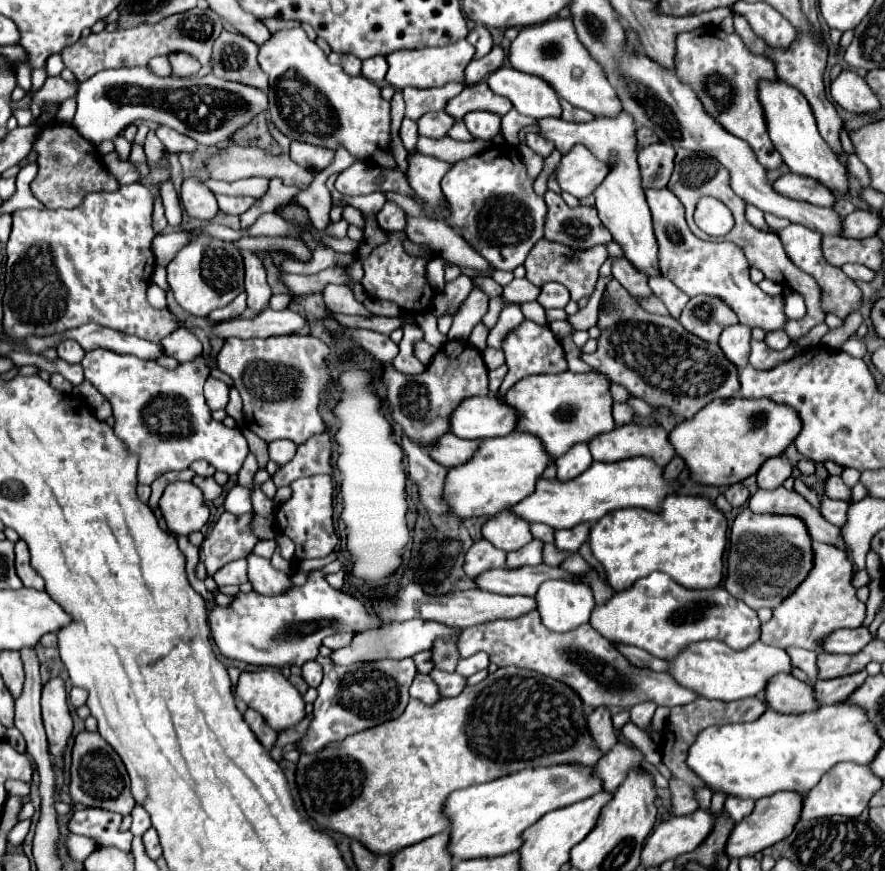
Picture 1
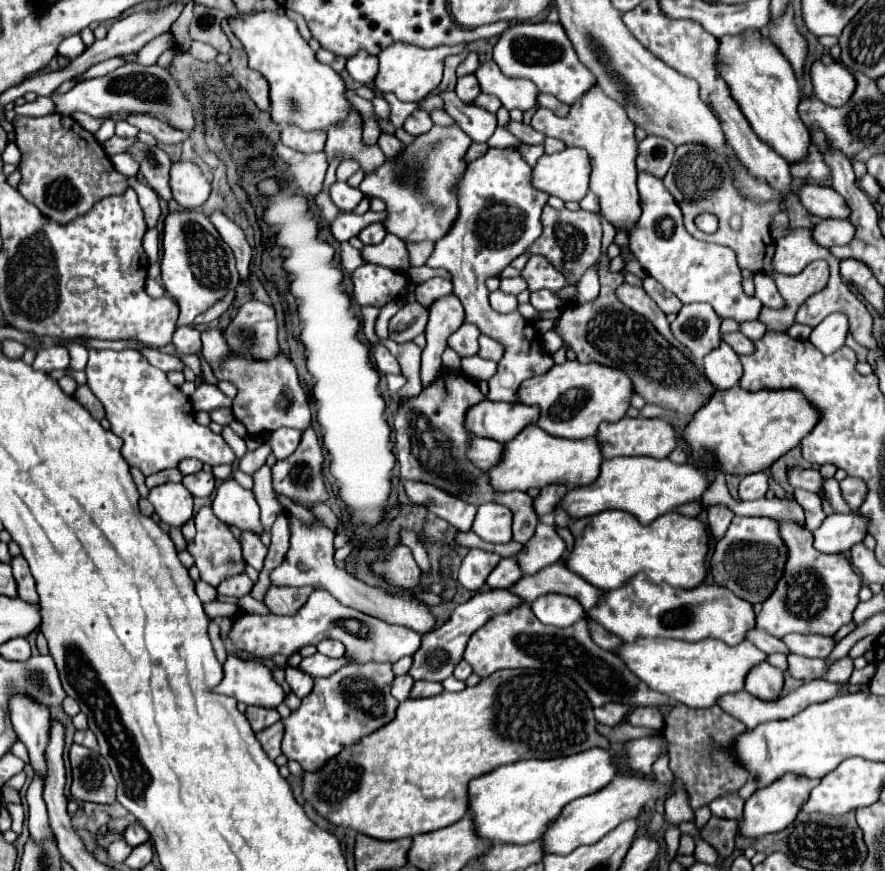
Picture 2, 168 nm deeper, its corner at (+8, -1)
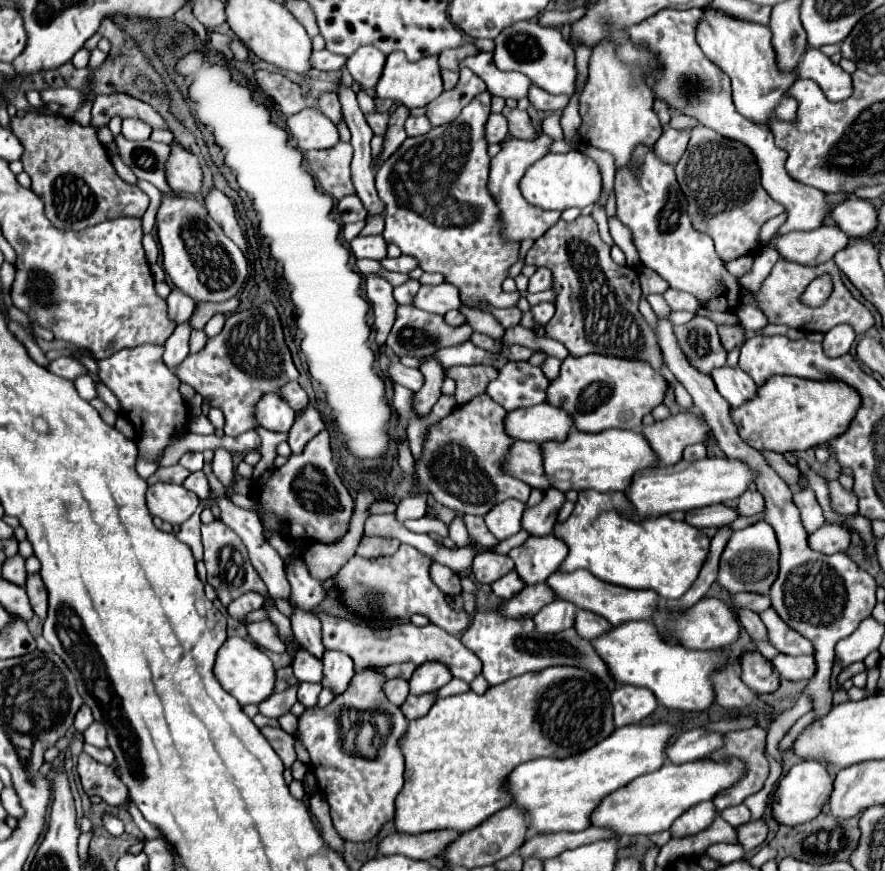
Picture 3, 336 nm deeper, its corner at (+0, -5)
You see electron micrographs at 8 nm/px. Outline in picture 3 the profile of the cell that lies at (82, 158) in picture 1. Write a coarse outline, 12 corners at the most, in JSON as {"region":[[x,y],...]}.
{"region":[[25,114],[31,190],[55,228],[141,218],[95,128]]}

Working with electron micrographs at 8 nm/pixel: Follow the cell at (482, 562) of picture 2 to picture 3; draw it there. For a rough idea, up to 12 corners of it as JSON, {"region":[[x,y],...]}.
{"region":[[479,552],[473,576],[493,584],[513,570],[513,560],[495,552]]}

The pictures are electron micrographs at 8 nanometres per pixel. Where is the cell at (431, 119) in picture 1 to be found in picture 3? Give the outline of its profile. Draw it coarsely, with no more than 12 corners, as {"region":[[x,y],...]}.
{"region":[[409,116],[407,136],[421,136],[431,130],[427,116]]}

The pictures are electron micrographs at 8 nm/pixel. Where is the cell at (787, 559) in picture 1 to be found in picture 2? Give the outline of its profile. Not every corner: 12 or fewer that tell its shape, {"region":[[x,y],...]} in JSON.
{"region":[[735,516],[715,544],[715,584],[755,604],[785,568],[777,520]]}

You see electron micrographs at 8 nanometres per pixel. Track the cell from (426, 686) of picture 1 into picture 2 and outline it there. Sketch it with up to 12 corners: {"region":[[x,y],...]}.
{"region":[[409,674],[395,676],[391,694],[399,702],[407,700],[413,682]]}

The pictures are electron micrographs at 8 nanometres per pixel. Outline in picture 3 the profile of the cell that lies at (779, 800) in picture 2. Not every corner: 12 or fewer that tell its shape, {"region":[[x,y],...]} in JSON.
{"region":[[811,760],[795,764],[773,794],[773,820],[813,820],[833,778]]}

